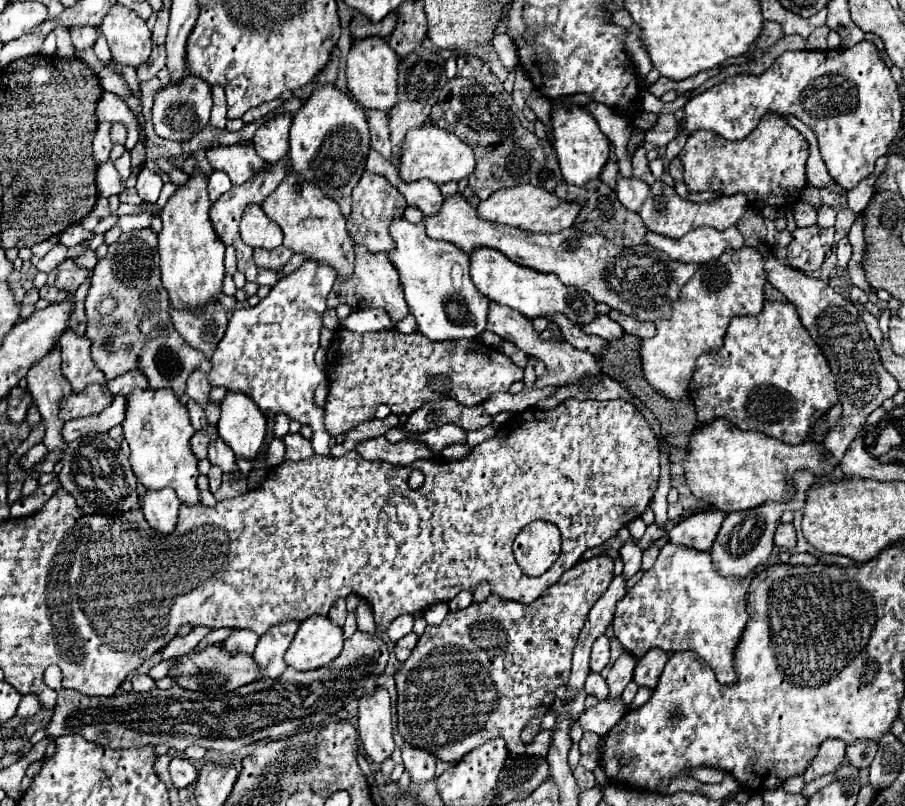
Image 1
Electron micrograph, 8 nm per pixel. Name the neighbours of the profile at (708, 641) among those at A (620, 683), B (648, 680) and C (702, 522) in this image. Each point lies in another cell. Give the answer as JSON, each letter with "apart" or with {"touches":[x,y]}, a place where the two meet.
{"A":{"touches":[631,654]},"B":{"touches":[652,649]},"C":{"touches":[688,547]}}

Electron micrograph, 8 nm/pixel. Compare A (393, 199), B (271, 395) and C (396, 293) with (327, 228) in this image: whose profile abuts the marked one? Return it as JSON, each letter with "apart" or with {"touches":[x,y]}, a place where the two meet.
{"A":{"touches":[348,233]},"B":{"touches":[325,262]},"C":{"touches":[353,266]}}

